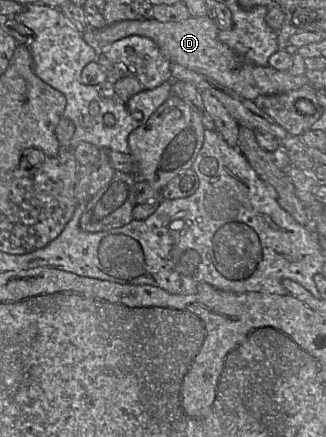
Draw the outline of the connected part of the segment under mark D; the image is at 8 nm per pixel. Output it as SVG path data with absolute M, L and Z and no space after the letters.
M204 16L190 17L179 22L159 22L155 18L124 20L101 29L88 28L82 36L98 56L122 38L133 35L148 37L160 47L171 64L179 64L207 76L252 101L260 95L275 95L310 85L305 74L292 76L288 71L279 71L270 66L258 66L244 61L219 40L219 32L214 21L209 16Z

